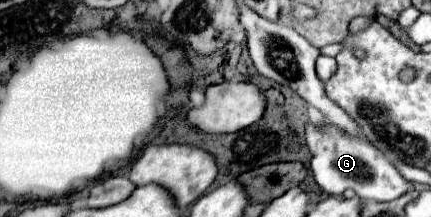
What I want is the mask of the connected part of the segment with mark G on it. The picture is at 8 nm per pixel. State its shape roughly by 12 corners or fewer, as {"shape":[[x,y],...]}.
{"shape":[[307,123],[317,185],[393,201],[409,191],[363,137]]}

